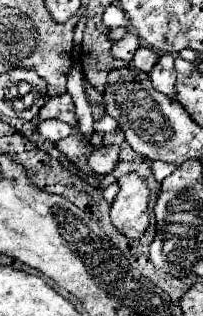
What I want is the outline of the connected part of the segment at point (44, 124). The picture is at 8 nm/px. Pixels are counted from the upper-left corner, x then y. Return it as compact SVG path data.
M36 117L36 127L38 127L40 135L44 135L52 143L68 137L70 131L72 131L72 127L68 123L58 121L58 119L40 119L40 117Z

